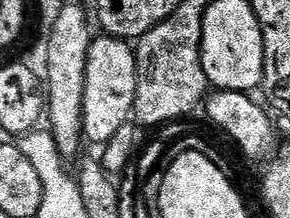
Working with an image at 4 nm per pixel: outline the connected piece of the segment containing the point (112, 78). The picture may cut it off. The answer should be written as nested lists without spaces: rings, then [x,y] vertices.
[[[105,34],[93,39],[87,54],[84,85],[83,135],[87,141],[105,145],[131,119],[138,69],[137,55],[127,41]]]

